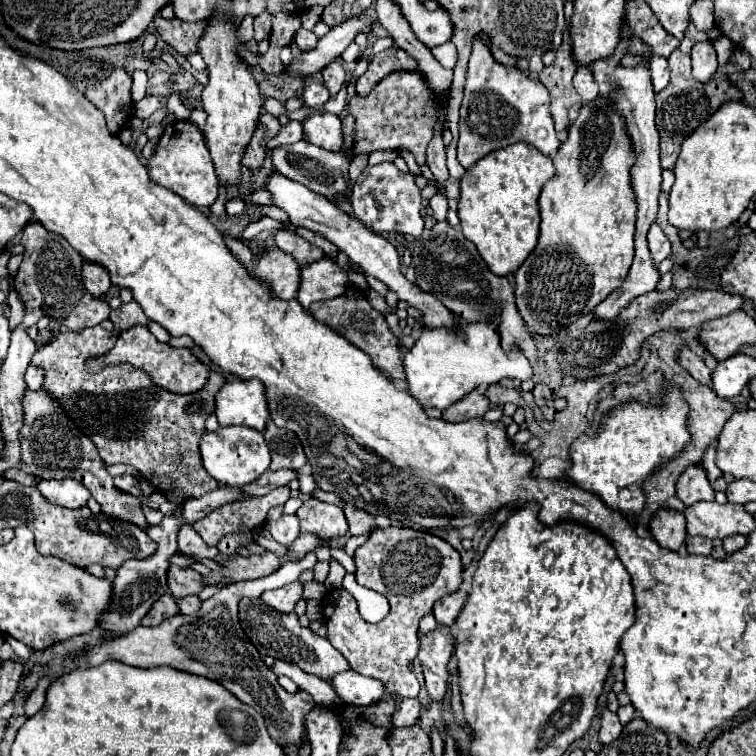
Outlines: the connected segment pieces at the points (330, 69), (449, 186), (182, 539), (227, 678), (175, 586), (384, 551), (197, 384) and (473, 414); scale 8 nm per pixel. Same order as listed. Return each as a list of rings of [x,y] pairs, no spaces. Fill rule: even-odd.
[[[332,62],[322,70],[322,78],[324,78],[324,82],[328,82],[328,88],[332,90],[332,96],[334,96],[346,80],[346,70],[340,64]]]
[[[448,178],[448,182],[444,184],[446,188],[446,196],[448,196],[448,204],[450,204],[450,210],[458,210],[458,198],[460,198],[460,181],[454,180],[454,178]]]
[[[184,526],[180,528],[180,536],[178,536],[178,550],[190,556],[198,556],[198,558],[213,559],[219,554],[215,546],[206,546],[206,542],[198,536],[198,532],[192,526]]]
[[[310,552],[299,562],[286,562],[282,570],[270,576],[228,584],[210,600],[206,600],[202,608],[192,616],[176,614],[168,618],[168,622],[162,622],[160,626],[154,626],[154,628],[138,626],[136,630],[124,636],[118,636],[114,640],[96,642],[86,652],[90,658],[90,666],[98,666],[110,658],[110,660],[120,660],[128,666],[138,666],[138,668],[170,666],[188,674],[204,676],[208,680],[222,684],[238,700],[242,700],[244,704],[260,712],[264,716],[268,734],[272,736],[274,742],[278,742],[284,748],[296,746],[300,750],[300,746],[308,742],[306,716],[316,706],[316,702],[304,690],[290,694],[278,684],[278,676],[264,664],[260,652],[244,634],[238,620],[238,604],[242,598],[260,598],[264,590],[274,590],[274,588],[286,586],[288,582],[294,582],[302,570],[313,568],[316,562],[315,554]]]
[[[172,566],[172,570],[168,570],[168,592],[174,598],[200,594],[202,588],[204,588],[204,578],[200,572],[192,568],[178,568],[178,566]]]
[[[388,526],[376,528],[368,542],[356,550],[354,560],[356,580],[362,586],[384,594],[390,602],[390,614],[378,624],[368,624],[360,616],[356,600],[348,592],[330,592],[328,600],[322,600],[328,640],[350,662],[354,672],[382,680],[386,684],[384,696],[392,694],[396,696],[394,700],[418,696],[420,684],[414,672],[408,668],[408,662],[416,658],[420,648],[418,622],[432,612],[440,598],[458,590],[462,582],[460,554],[444,538],[438,538],[430,532]]]
[[[132,326],[128,330],[122,330],[118,334],[118,340],[114,344],[114,348],[108,354],[102,356],[94,356],[86,360],[86,368],[88,372],[96,372],[102,370],[106,366],[112,364],[132,364],[140,370],[144,370],[152,382],[156,382],[156,386],[162,386],[164,390],[172,392],[172,394],[192,394],[198,392],[206,380],[208,380],[208,368],[192,354],[192,350],[188,348],[174,348],[170,344],[158,342],[156,336],[148,330],[148,326]]]
[[[476,390],[464,398],[464,402],[456,402],[456,406],[450,406],[442,412],[442,418],[448,422],[464,422],[472,418],[482,418],[490,410],[490,400]]]

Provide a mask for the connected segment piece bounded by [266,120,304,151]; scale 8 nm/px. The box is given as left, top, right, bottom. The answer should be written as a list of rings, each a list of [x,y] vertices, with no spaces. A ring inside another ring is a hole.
[[[292,120],[288,126],[282,126],[280,128],[280,132],[267,142],[268,151],[272,151],[274,146],[282,146],[282,140],[284,140],[284,144],[288,144],[288,142],[296,142],[296,140],[300,140],[304,136],[304,132],[302,132],[302,124],[298,122],[298,120]]]

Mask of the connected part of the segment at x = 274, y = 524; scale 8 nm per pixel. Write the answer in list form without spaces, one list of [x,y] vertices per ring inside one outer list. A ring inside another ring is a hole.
[[[296,514],[294,516],[280,516],[278,520],[270,520],[268,528],[270,528],[270,534],[276,542],[289,546],[299,536],[299,518]]]

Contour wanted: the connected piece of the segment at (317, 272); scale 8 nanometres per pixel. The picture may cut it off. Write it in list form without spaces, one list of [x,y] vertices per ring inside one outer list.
[[[322,258],[302,270],[298,302],[308,309],[313,302],[344,296],[346,288],[348,284],[340,266],[330,258]]]

